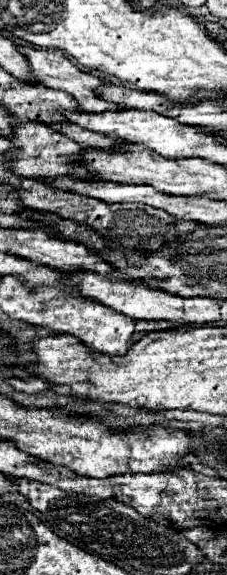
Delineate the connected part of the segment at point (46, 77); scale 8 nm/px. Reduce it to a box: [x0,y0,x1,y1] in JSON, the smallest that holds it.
[18,45,124,113]

